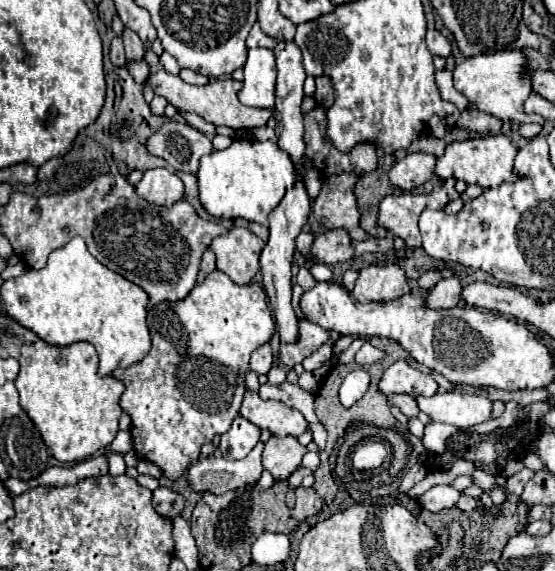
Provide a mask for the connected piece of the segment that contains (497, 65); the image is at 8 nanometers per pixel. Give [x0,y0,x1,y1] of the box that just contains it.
[454,51,532,123]

